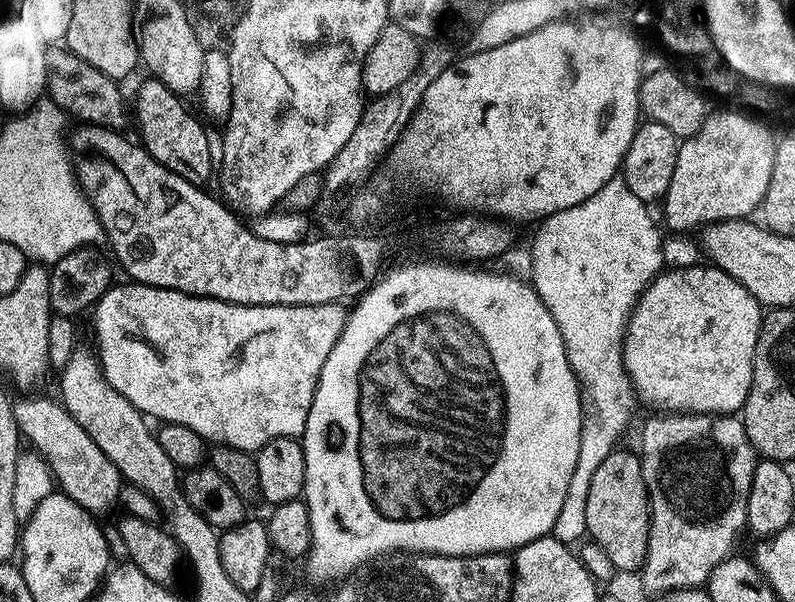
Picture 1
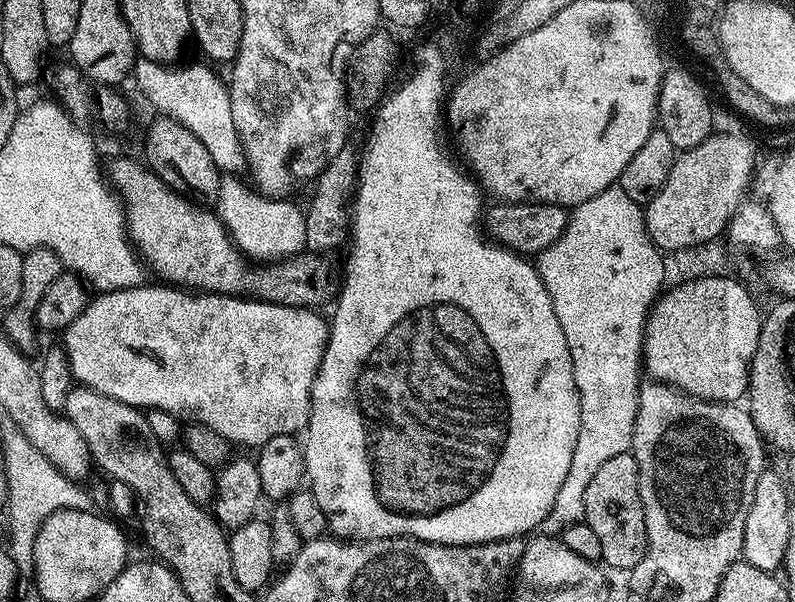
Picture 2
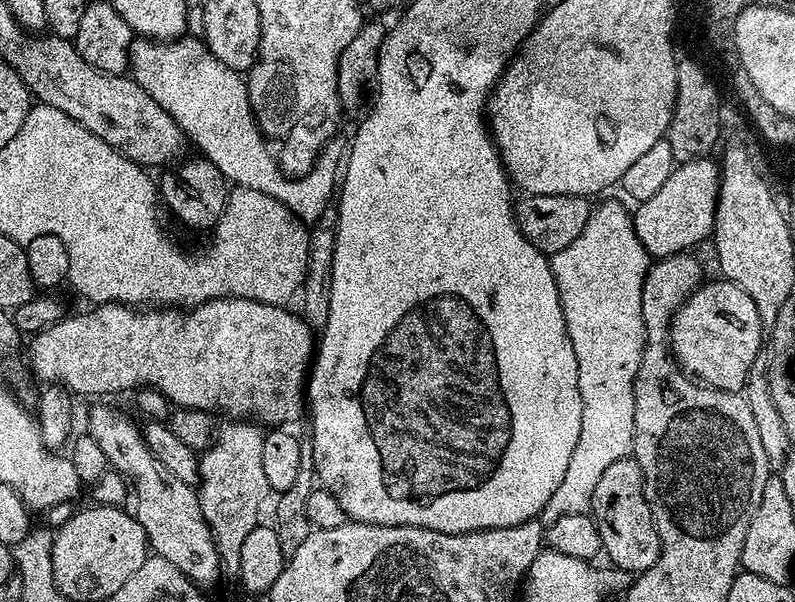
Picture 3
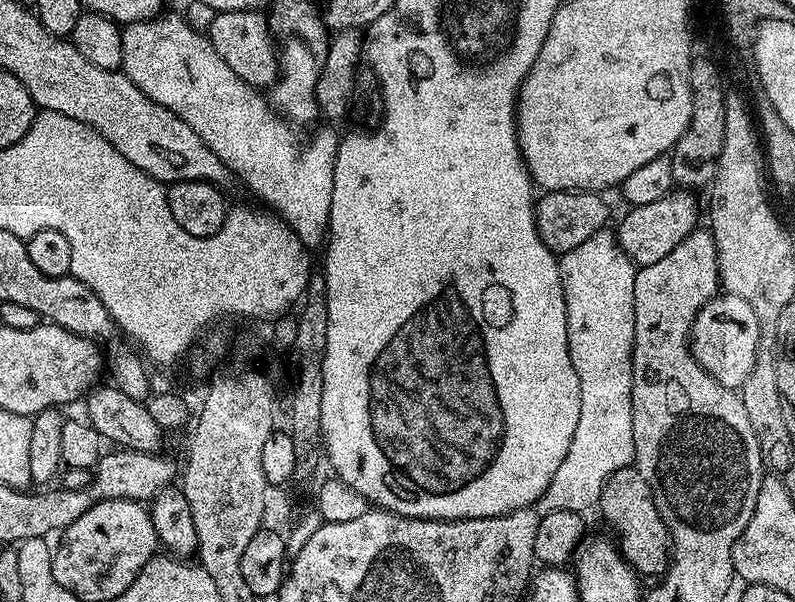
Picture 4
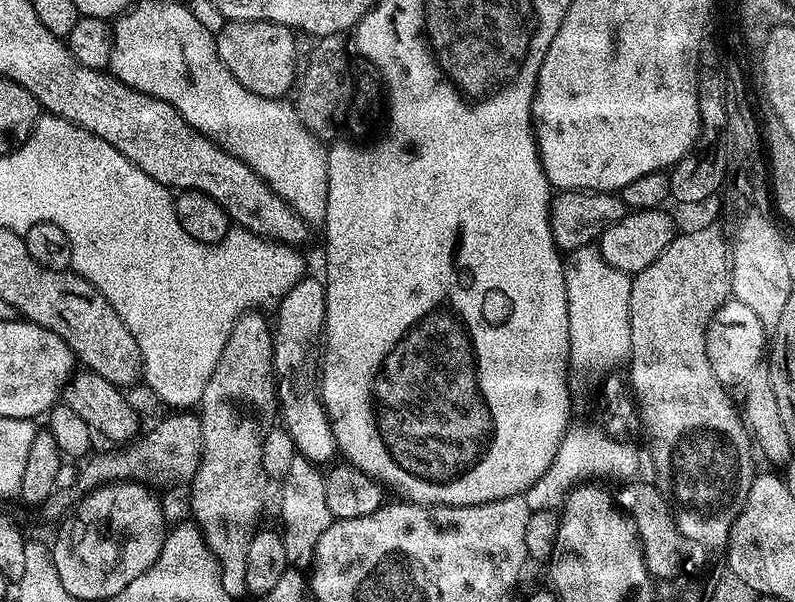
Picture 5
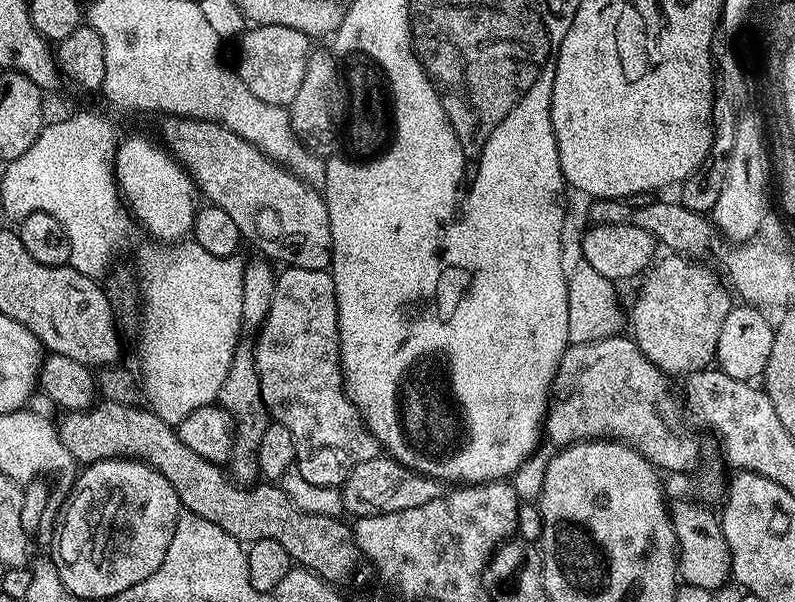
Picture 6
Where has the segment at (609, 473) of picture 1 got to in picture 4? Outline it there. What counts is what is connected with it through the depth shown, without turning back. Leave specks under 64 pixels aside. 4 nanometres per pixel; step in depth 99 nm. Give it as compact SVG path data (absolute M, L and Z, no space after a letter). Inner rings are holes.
M629 466L610 474L610 478L604 484L604 489L600 495L598 511L604 515L604 520L616 531L615 539L618 541L620 555L624 561L635 570L641 577L653 576L659 578L668 571L670 563L670 541L668 538L668 527L662 522L658 514L656 504L652 501L650 486L646 486L646 478L634 467Z

